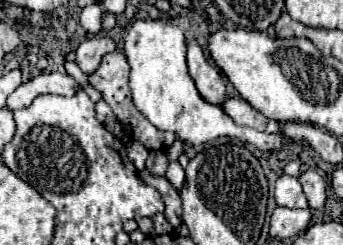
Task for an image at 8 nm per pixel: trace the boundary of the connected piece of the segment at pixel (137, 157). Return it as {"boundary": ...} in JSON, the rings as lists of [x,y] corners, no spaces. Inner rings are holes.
{"boundary":[[[132,141],[128,147],[128,158],[135,165],[137,171],[140,173],[145,169],[145,163],[149,155],[149,150],[146,149],[140,142]]]}

